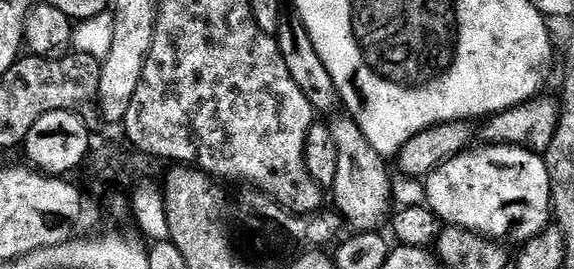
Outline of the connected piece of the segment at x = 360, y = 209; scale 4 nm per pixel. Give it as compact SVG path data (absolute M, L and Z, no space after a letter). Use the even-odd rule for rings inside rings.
M352 120L344 121L334 121L332 123L333 135L337 141L337 146L340 148L342 155L344 155L344 165L341 167L341 177L335 180L335 184L331 188L331 194L337 197L338 208L336 207L336 209L342 215L344 215L343 213L349 213L349 222L354 226L354 231L377 232L382 229L380 226L384 222L386 225L387 219L391 214L391 209L389 210L389 206L391 207L391 174L385 171L386 159L382 157L378 150L371 148L369 143L361 137L361 127ZM361 154L365 157L362 162ZM360 174L365 178L357 178Z

